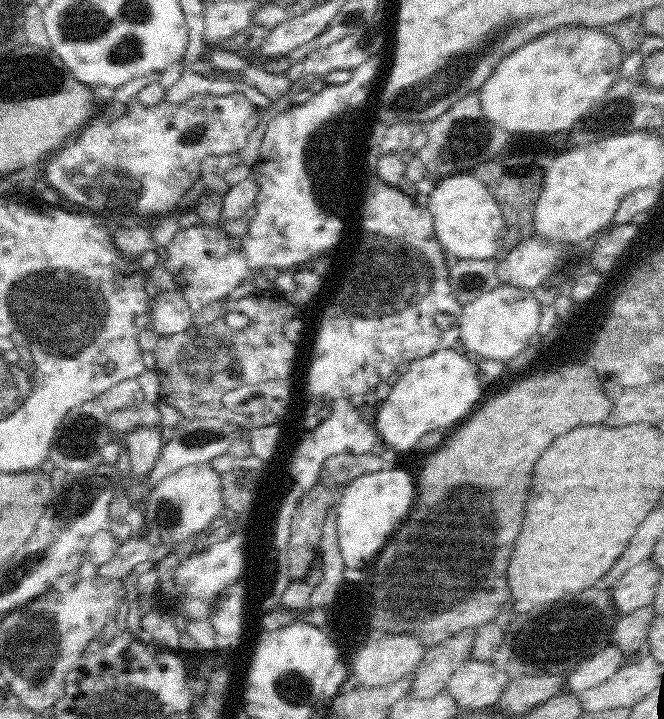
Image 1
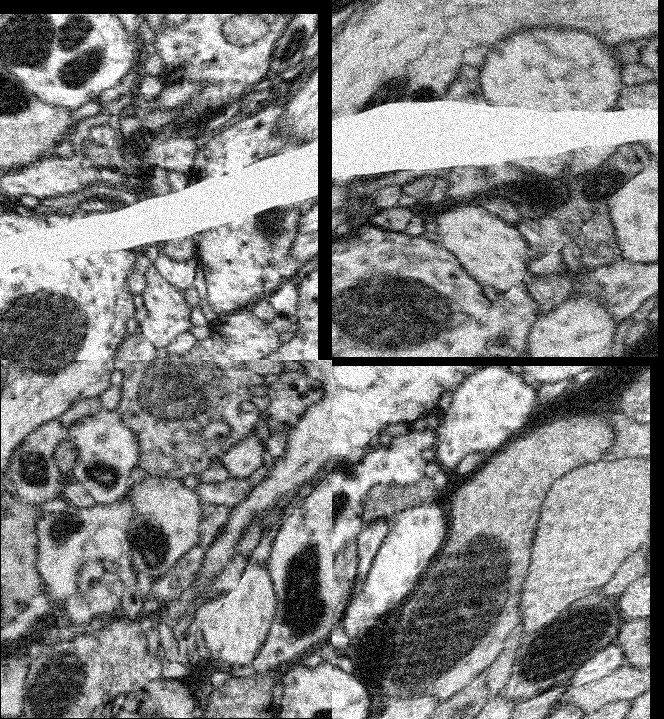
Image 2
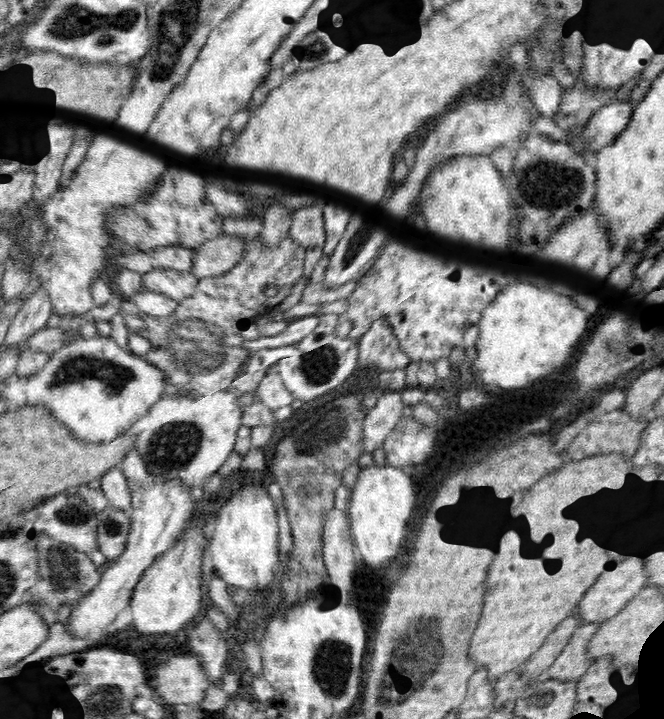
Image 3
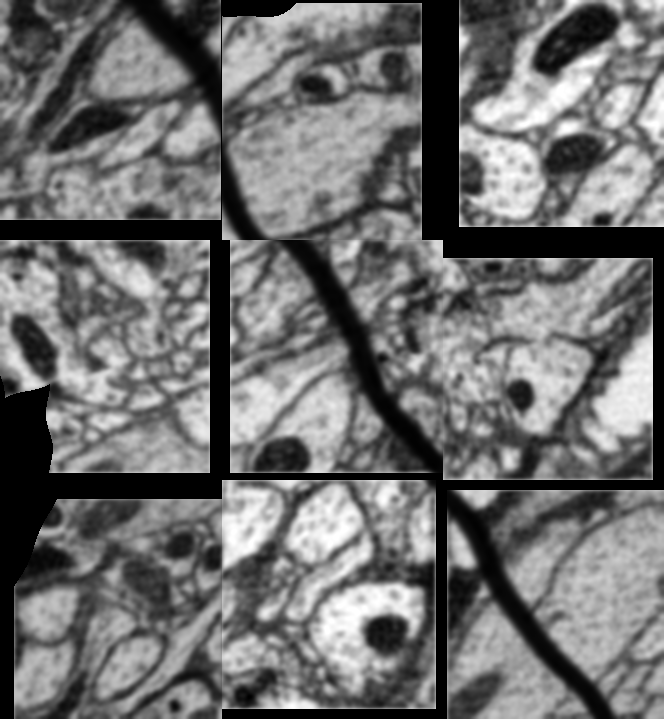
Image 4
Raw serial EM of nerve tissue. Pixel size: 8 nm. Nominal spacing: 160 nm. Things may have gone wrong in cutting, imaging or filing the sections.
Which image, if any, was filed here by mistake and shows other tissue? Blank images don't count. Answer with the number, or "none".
none

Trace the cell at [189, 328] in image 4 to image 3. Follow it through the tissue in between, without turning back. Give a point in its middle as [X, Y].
[175, 286]

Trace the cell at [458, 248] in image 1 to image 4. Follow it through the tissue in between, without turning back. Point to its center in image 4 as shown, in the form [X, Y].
[501, 175]

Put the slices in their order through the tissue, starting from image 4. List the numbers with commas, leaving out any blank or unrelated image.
4, 3, 2, 1

